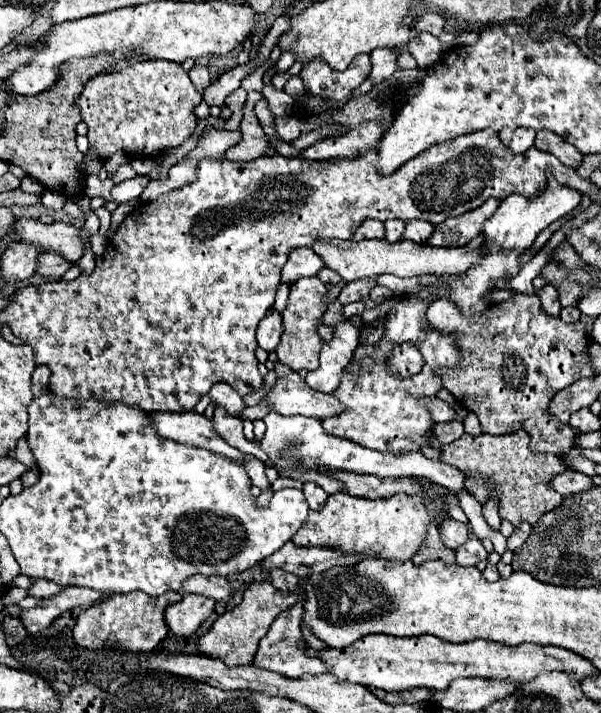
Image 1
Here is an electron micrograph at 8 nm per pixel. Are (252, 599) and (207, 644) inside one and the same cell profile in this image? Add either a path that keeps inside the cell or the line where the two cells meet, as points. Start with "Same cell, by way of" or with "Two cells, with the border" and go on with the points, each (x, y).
Same cell, by way of (245, 630)

